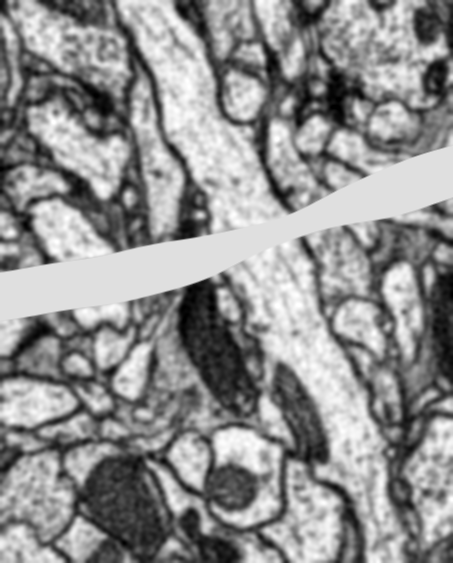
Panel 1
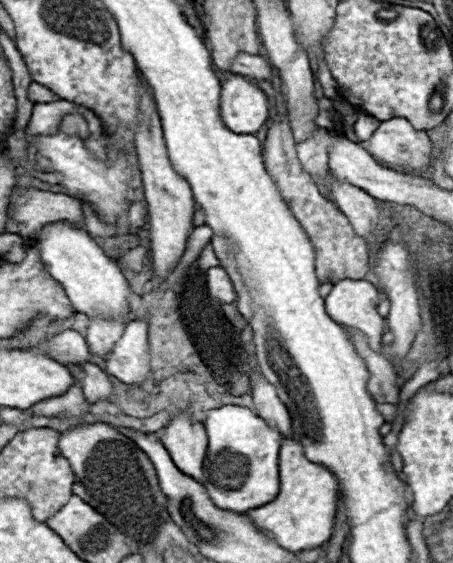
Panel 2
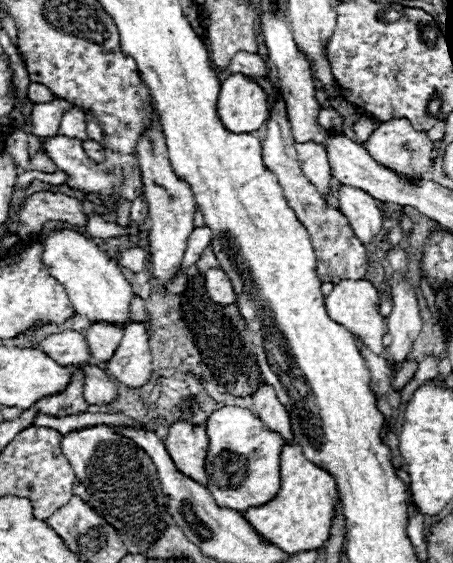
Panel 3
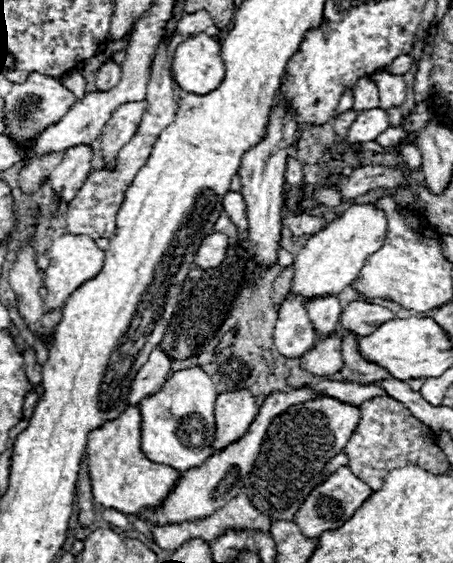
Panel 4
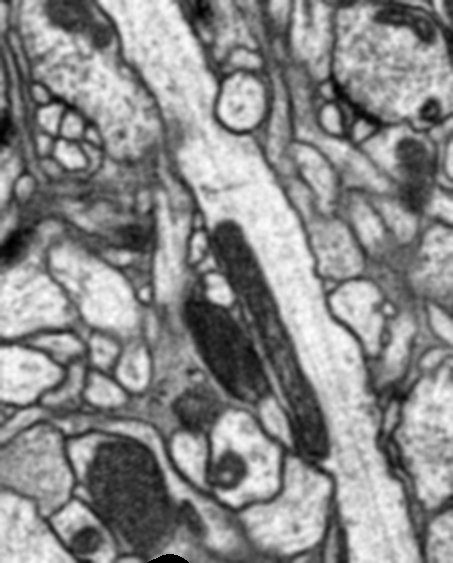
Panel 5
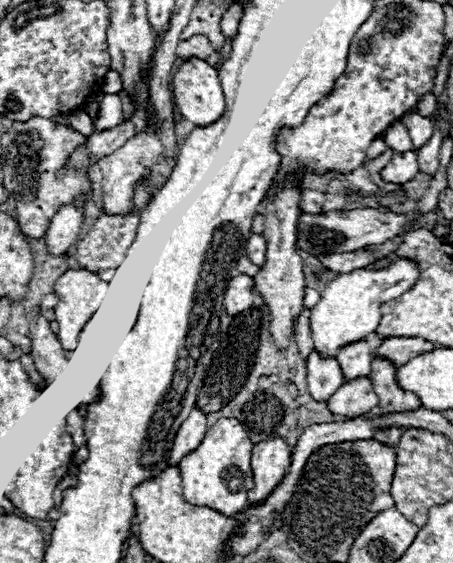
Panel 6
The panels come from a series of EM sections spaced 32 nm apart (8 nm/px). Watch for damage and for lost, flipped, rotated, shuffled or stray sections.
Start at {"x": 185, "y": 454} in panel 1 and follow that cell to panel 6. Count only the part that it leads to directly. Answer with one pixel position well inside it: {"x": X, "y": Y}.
{"x": 270, "y": 458}

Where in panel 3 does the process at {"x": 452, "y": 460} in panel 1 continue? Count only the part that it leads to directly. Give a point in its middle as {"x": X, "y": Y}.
{"x": 444, "y": 434}

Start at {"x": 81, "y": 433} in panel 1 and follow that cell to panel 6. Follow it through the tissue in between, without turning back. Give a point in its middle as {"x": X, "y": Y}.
{"x": 391, "y": 399}

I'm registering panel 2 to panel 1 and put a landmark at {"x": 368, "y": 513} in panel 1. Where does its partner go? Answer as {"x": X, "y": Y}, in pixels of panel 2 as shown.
{"x": 361, "y": 488}

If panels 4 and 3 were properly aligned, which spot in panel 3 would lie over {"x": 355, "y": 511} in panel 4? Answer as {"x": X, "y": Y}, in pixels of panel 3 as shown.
{"x": 62, "y": 541}

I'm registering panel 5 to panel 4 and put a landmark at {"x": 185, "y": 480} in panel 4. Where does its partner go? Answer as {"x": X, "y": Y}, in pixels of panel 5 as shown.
{"x": 234, "y": 519}

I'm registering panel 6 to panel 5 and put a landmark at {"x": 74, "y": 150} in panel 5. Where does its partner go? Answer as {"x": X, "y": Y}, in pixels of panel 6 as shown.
{"x": 397, "y": 163}

